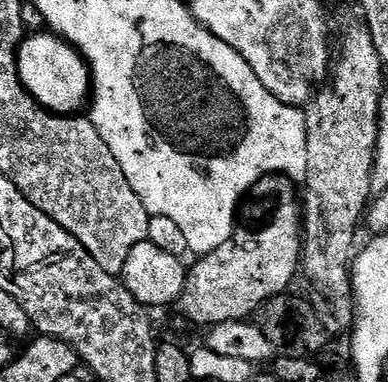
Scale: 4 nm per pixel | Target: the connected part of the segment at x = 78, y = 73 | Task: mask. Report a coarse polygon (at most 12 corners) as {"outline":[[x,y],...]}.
{"outline":[[29,33],[16,53],[25,88],[45,110],[76,116],[90,102],[80,51]]}

